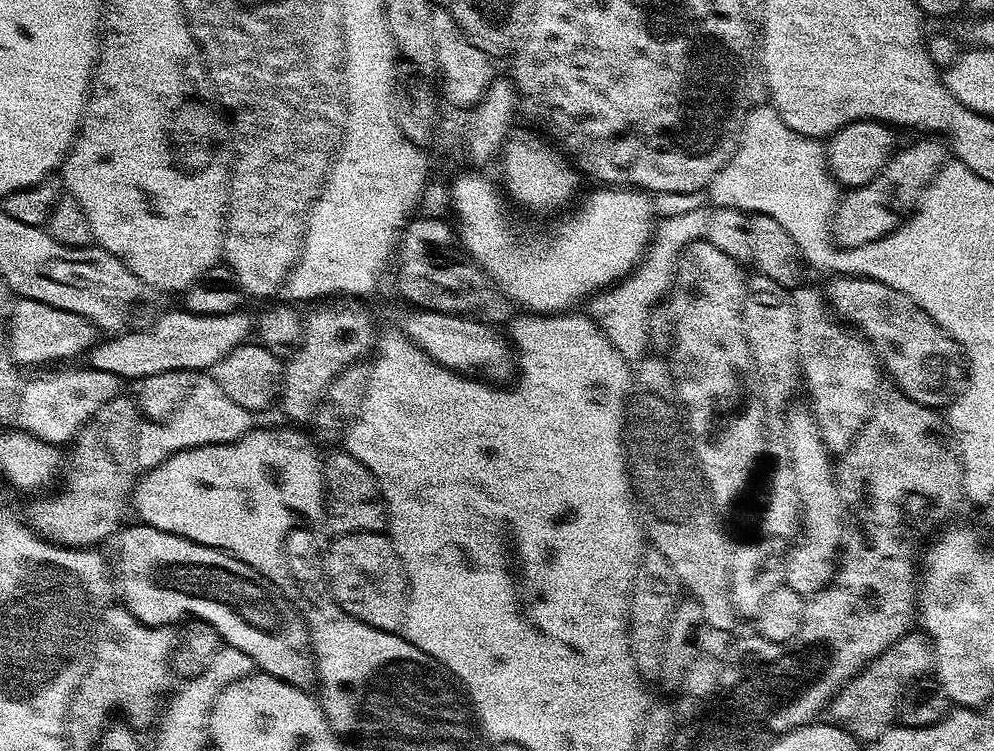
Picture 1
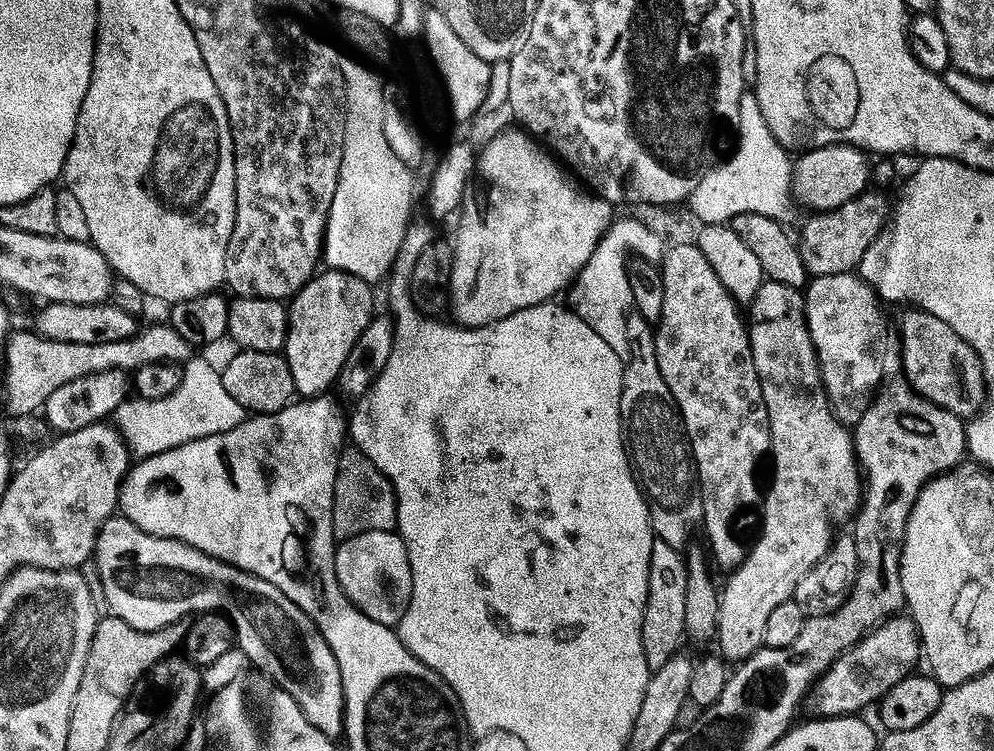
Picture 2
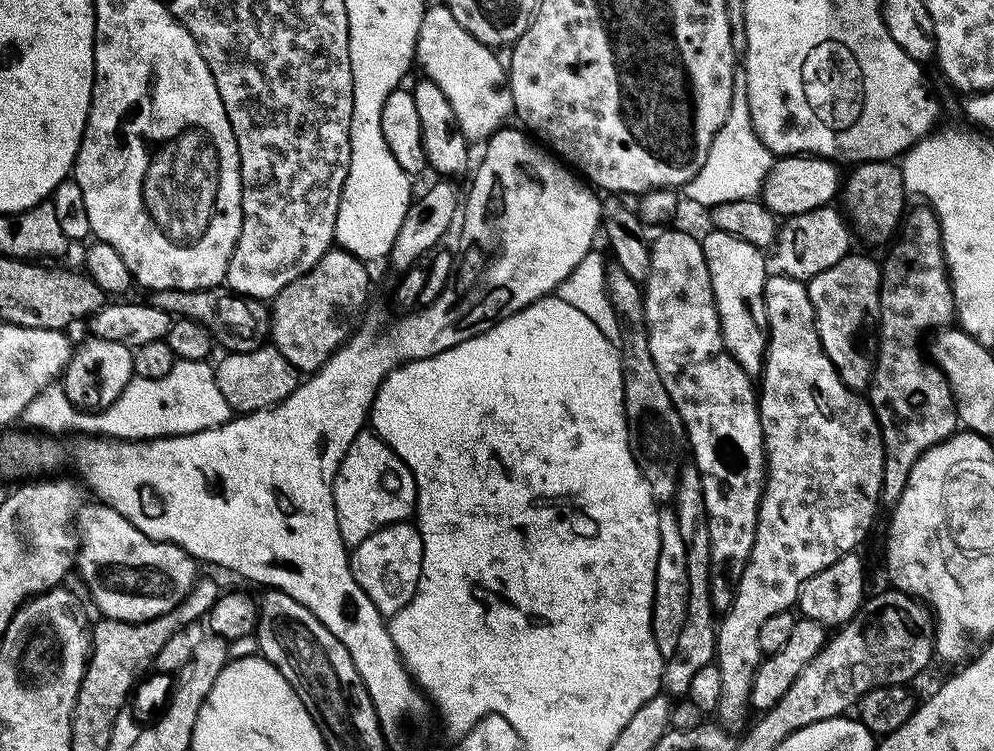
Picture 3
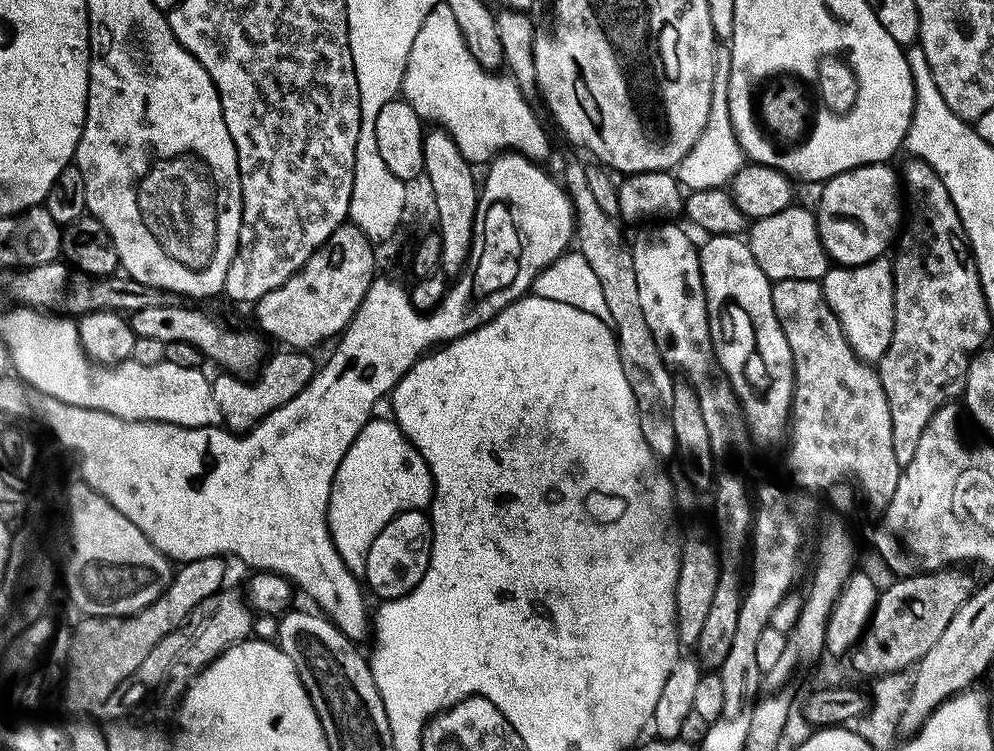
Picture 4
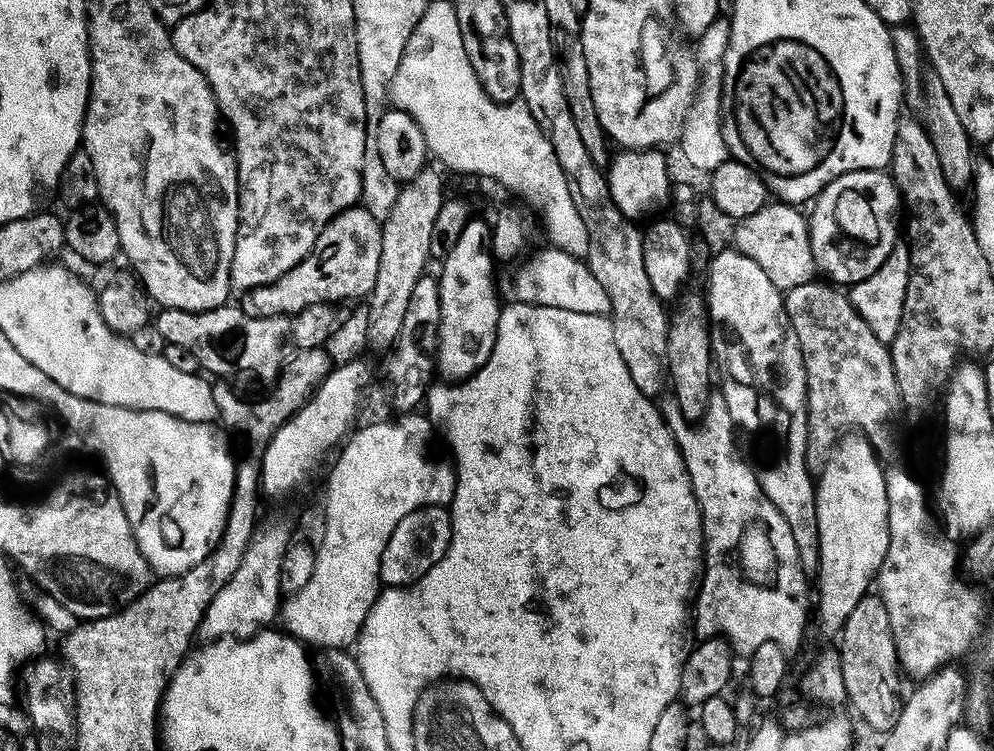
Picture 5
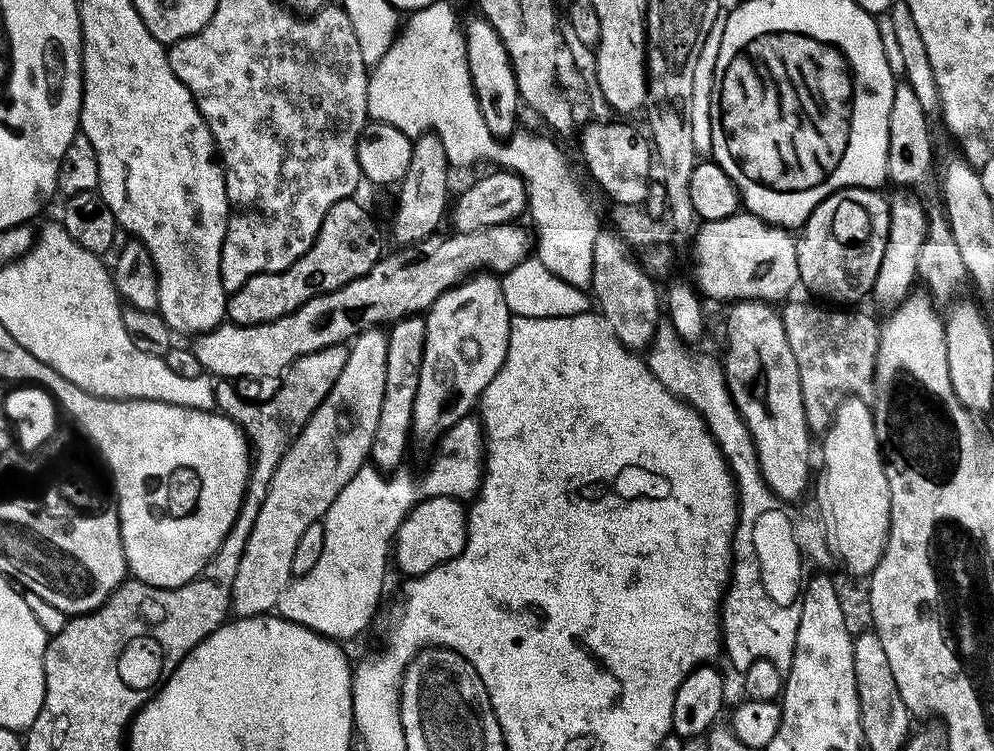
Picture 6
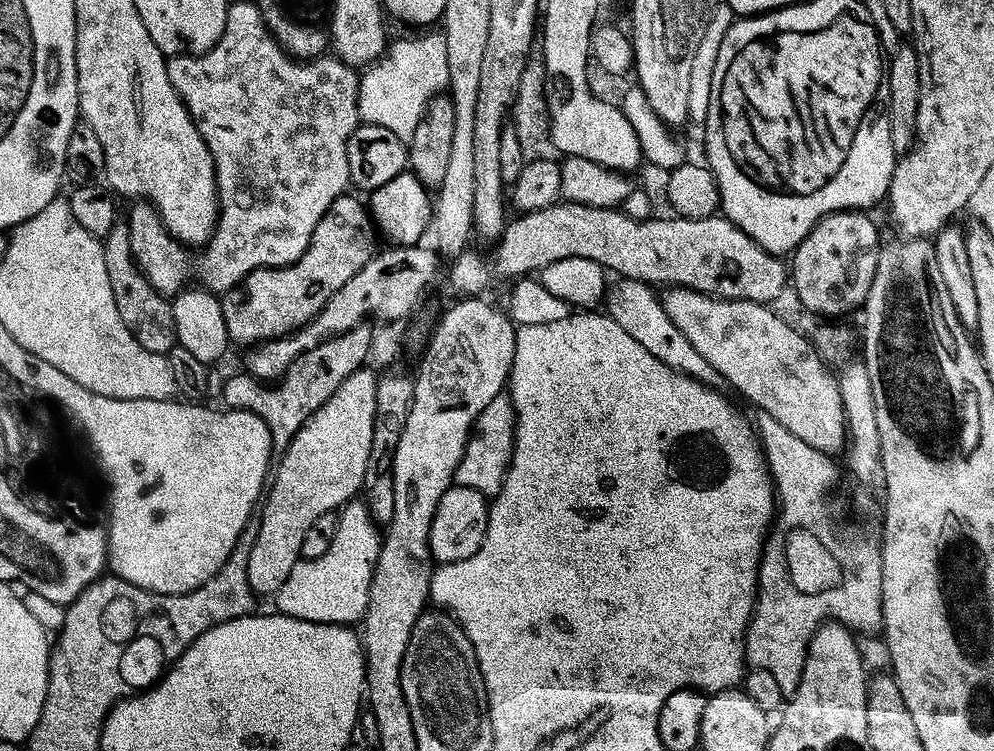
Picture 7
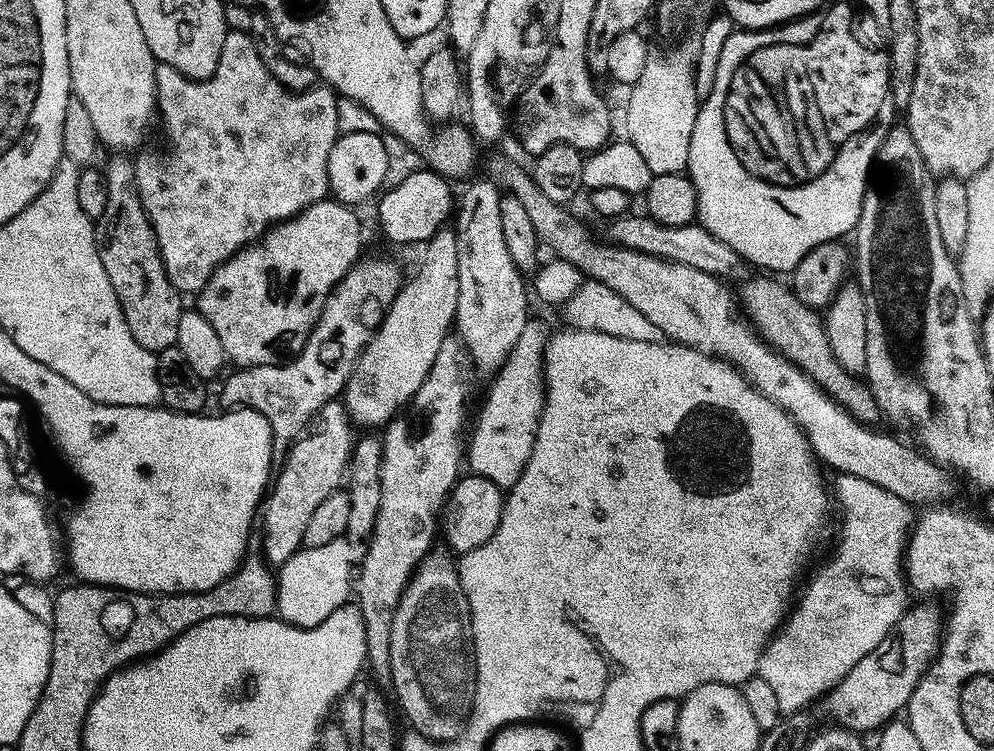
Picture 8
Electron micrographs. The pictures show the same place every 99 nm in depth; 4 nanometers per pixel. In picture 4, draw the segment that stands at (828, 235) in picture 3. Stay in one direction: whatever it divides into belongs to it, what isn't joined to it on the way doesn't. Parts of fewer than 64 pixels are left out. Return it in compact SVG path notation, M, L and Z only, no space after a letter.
M793 204L768 218L753 221L746 236L755 261L769 280L819 280L830 267L816 227L816 214L810 209Z

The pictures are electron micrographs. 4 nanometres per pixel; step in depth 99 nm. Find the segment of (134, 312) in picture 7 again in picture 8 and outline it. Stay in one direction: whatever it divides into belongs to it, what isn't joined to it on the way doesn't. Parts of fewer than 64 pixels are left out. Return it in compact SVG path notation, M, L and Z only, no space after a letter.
M113 155L108 168L104 172L108 193L106 194L106 210L102 210L99 220L95 221L96 249L102 258L102 266L106 266L106 278L110 278L110 286L114 286L114 294L118 298L118 306L122 306L122 314L126 318L126 326L130 326L130 334L134 334L134 342L153 354L173 347L178 338L178 322L182 311L182 294L171 282L164 269L160 257L160 247L148 221L148 212L136 189L136 169L131 159L123 155Z

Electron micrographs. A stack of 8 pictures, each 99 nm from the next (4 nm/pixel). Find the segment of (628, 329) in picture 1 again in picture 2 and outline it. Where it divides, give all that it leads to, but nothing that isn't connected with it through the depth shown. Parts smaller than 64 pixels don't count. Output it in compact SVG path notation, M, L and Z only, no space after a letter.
M631 218L613 219L609 229L601 240L596 243L594 254L582 266L576 279L572 281L567 289L567 303L573 312L614 350L621 358L627 357L628 347L626 346L626 318L629 312L633 311L631 294L630 259L628 255L633 252L636 258L641 261L659 262L664 259L666 251L665 237L661 233L655 233L642 226L641 222Z

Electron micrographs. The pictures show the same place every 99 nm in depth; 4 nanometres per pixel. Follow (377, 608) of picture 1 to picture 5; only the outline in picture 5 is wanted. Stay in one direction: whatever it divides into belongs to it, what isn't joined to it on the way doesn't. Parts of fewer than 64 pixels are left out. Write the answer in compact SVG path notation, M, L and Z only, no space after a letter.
M447 507L419 508L406 514L406 518L402 518L398 526L394 526L390 540L386 542L386 550L382 550L381 585L403 588L413 584L415 580L421 580L430 570L430 566L440 561L442 554L448 549L451 537L452 517Z

